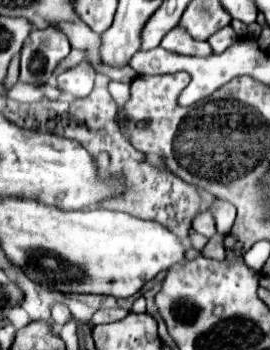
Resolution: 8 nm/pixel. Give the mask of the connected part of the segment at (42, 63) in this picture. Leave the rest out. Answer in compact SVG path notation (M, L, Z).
M50 26L34 30L28 36L28 44L22 48L20 58L20 82L24 84L46 84L56 64L70 54L70 44L60 28Z

